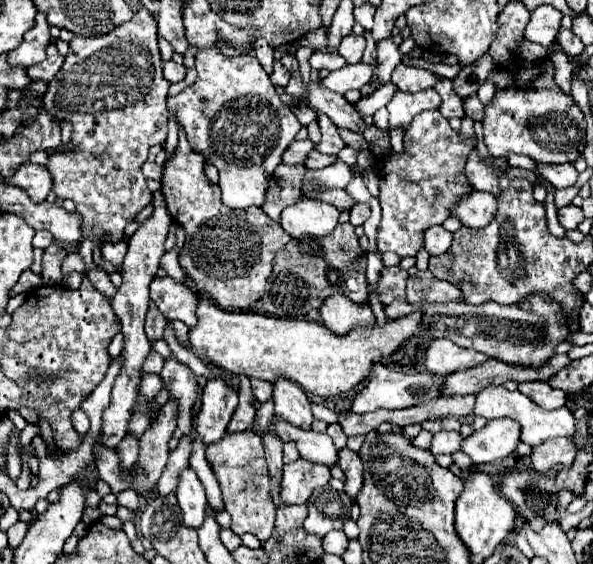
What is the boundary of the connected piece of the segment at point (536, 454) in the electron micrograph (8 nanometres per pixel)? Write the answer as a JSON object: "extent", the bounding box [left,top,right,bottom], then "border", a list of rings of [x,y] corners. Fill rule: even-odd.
{"extent":[531,437,577,473],"border":[[[569,437],[561,439],[549,439],[543,445],[533,447],[531,453],[531,463],[537,471],[547,473],[559,467],[571,467],[577,455],[577,445]]]}

